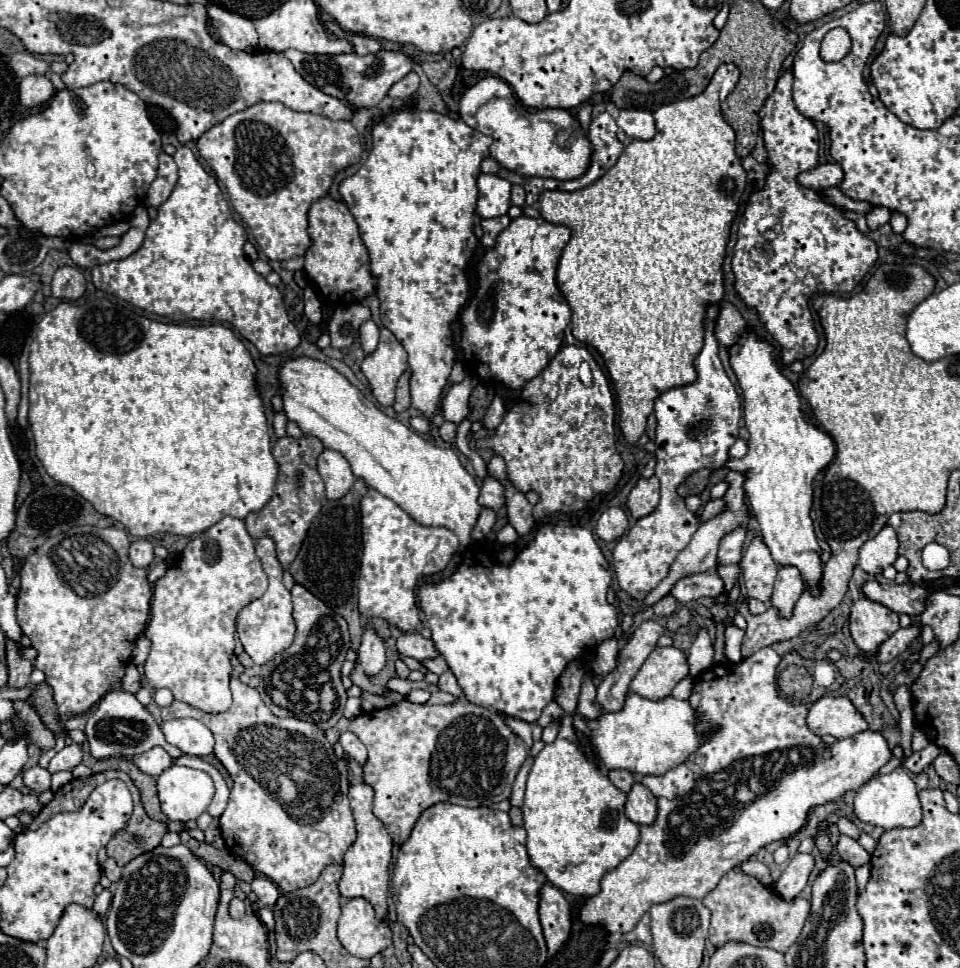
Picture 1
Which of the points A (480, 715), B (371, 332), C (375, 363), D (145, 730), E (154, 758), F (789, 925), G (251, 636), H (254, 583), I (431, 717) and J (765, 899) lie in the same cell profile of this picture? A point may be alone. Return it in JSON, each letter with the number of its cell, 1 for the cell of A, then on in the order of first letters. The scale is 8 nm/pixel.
{"A":1,"B":2,"C":3,"D":4,"E":5,"F":6,"G":7,"H":8,"I":1,"J":6}

